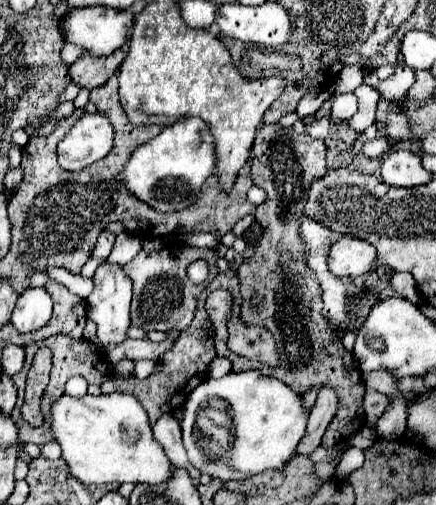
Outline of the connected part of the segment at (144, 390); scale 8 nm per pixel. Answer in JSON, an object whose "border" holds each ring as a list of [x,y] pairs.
{"border":[[[231,266],[229,272],[225,272],[225,274],[219,272],[219,274],[211,280],[211,284],[201,292],[199,302],[197,302],[197,310],[195,310],[195,318],[193,318],[191,326],[181,332],[181,336],[177,338],[177,342],[173,344],[171,350],[167,350],[165,354],[161,354],[161,360],[155,364],[155,372],[153,372],[149,378],[145,378],[145,380],[137,380],[137,378],[133,378],[133,376],[127,378],[127,380],[123,380],[123,378],[109,378],[109,380],[101,386],[101,394],[121,392],[121,394],[131,394],[131,396],[135,396],[135,398],[143,404],[143,408],[147,410],[151,424],[155,424],[163,414],[169,414],[169,412],[173,412],[175,408],[179,408],[181,404],[185,404],[189,392],[205,380],[207,368],[209,368],[211,360],[215,358],[213,342],[207,340],[207,338],[203,338],[203,328],[209,326],[209,316],[207,316],[207,312],[205,312],[205,298],[207,298],[207,294],[209,294],[211,290],[215,290],[215,288],[227,288],[229,292],[233,292],[235,296],[239,296],[239,280],[237,280],[237,272],[235,272],[233,266]]]}

